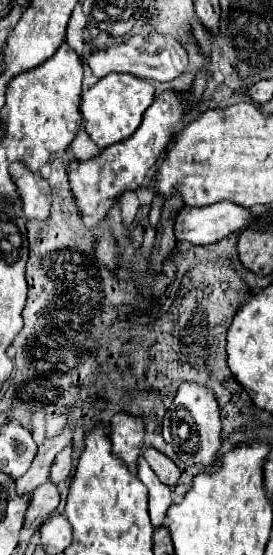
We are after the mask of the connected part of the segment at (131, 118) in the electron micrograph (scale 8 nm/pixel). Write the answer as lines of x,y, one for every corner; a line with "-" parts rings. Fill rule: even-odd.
111,72
103,76
95,86
81,92
79,112
85,118
85,132
99,148
107,148
115,142
121,142
139,128
143,112
151,106
153,98
155,98
155,88
147,80
141,80
131,74

